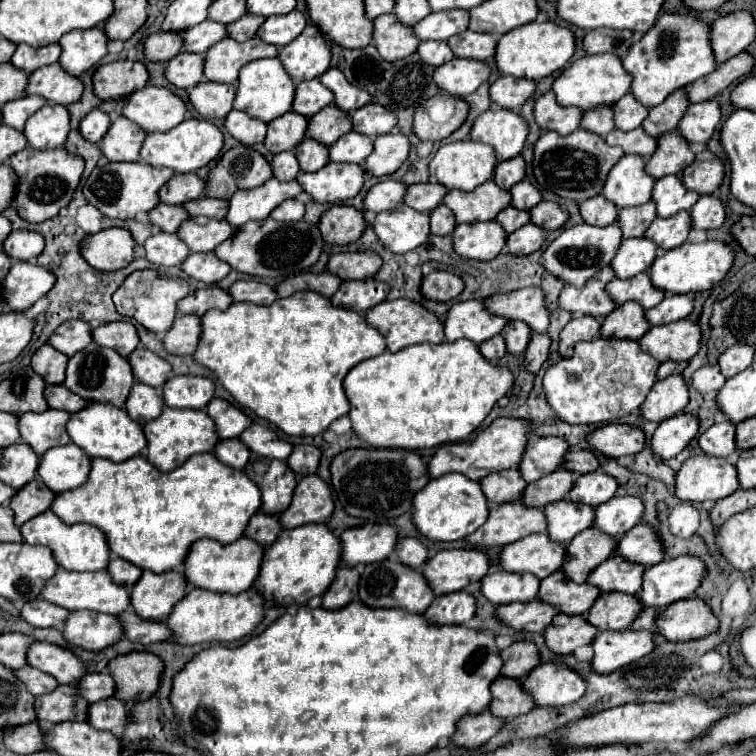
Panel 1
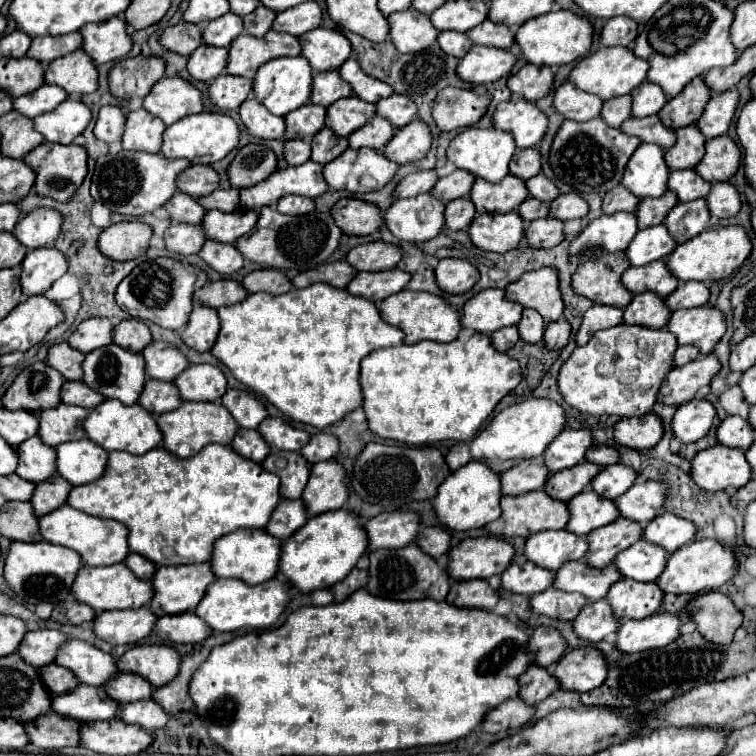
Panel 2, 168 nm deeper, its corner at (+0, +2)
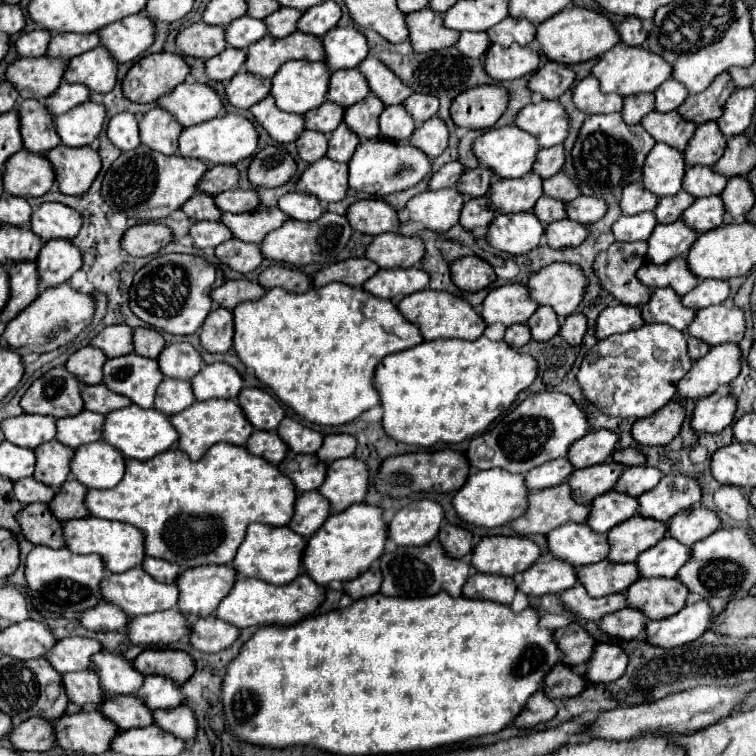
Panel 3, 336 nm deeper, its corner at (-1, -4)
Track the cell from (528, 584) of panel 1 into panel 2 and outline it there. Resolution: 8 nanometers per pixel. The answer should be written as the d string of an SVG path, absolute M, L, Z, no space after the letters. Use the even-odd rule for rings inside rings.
M515 558L511 566L501 574L503 590L523 596L531 596L547 590L549 586L553 586L553 580L555 580L553 570L541 568L525 558Z

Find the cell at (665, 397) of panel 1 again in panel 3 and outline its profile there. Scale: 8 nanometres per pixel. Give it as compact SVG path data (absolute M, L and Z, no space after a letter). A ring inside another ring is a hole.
M738 344L712 346L706 356L696 360L690 372L676 384L678 396L688 400L700 400L714 394L720 386L728 386L740 372L740 348Z

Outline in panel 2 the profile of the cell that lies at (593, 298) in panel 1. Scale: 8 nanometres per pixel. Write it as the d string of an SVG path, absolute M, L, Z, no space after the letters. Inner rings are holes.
M623 250L589 260L575 272L575 292L591 298L595 304L625 308L633 300L633 294L621 284L621 274L629 266L629 258Z

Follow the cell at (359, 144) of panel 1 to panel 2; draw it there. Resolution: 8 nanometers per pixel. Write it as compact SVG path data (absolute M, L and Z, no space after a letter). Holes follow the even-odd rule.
M375 114L371 118L371 122L367 122L367 126L363 126L363 130L357 130L355 134L351 134L347 138L349 148L357 150L359 146L375 146L375 150L379 150L379 148L387 146L387 142L393 138L395 130L397 128L387 118Z

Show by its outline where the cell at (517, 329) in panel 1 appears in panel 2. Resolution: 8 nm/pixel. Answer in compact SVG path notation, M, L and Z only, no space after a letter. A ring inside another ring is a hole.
M525 308L523 310L523 318L521 322L517 324L519 328L519 336L527 342L539 342L543 338L543 332L545 332L545 320L531 308Z

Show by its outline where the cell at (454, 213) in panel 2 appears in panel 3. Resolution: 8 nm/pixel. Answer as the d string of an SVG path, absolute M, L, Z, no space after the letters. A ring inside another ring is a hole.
M482 196L482 198L472 198L462 206L458 224L464 230L474 230L474 228L480 228L480 226L486 228L492 222L492 218L494 218L494 208L488 202L488 198Z

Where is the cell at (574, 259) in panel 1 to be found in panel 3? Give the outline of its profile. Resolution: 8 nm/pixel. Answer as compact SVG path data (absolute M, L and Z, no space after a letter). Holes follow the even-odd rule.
M640 212L634 216L620 216L620 220L612 226L612 234L616 242L638 242L648 240L656 226L656 218L652 212Z

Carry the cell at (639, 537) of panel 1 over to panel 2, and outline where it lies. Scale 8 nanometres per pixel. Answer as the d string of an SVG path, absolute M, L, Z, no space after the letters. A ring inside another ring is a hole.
M663 512L655 520L651 520L643 532L643 538L647 538L649 542L661 544L667 552L675 552L695 538L697 526L681 516Z

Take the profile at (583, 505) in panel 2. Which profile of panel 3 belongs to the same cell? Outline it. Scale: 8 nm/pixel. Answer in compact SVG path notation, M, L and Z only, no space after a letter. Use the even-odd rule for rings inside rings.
M606 492L602 496L596 496L590 504L590 514L588 514L588 526L594 532L608 532L620 522L626 522L636 514L636 498L622 494L622 492Z

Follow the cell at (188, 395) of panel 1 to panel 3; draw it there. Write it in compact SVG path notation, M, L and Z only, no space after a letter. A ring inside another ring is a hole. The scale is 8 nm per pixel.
M208 364L192 380L194 398L204 402L210 398L228 398L234 400L242 390L242 378L228 364Z

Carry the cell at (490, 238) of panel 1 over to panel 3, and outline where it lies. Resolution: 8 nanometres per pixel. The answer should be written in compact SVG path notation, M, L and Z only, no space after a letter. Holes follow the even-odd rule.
M532 212L524 214L496 214L488 226L486 240L500 252L512 256L526 254L540 244L544 226Z

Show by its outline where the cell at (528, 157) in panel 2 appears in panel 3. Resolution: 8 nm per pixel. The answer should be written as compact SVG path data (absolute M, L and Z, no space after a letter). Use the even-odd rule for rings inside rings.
M562 144L552 146L552 148L542 148L536 156L538 158L536 158L536 164L532 166L532 172L536 172L542 178L554 176L564 164L564 148L562 148Z

